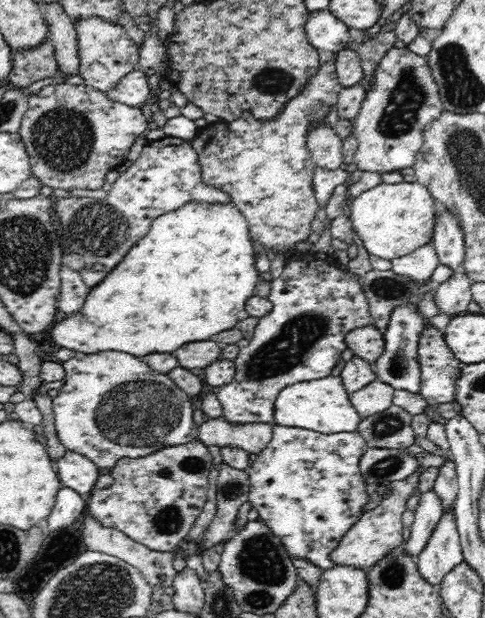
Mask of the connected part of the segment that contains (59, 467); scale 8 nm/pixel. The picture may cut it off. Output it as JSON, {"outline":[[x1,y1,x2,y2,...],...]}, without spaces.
{"outline":[[67,451,62,458,54,461,53,468,62,486,76,491,82,498,90,495,102,474,90,459,74,451]]}

